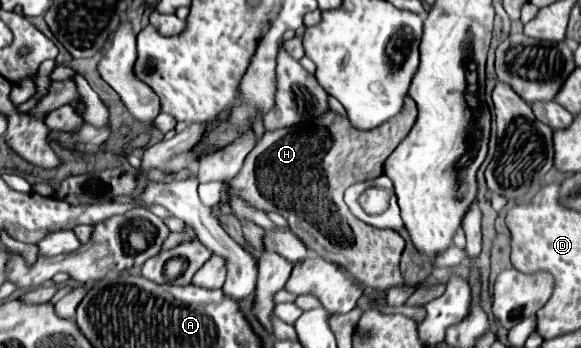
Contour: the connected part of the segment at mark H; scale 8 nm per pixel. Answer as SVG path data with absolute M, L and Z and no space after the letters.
M408 97L404 109L392 117L392 121L370 131L360 131L352 127L346 117L328 111L314 123L264 133L248 153L242 171L230 181L228 201L212 207L212 217L220 219L232 215L230 197L240 197L258 211L276 211L284 215L292 231L310 251L344 267L360 285L376 291L404 287L406 281L400 275L404 239L396 231L382 231L356 219L350 209L346 209L342 195L350 185L382 175L384 161L410 133L416 117L416 103Z

